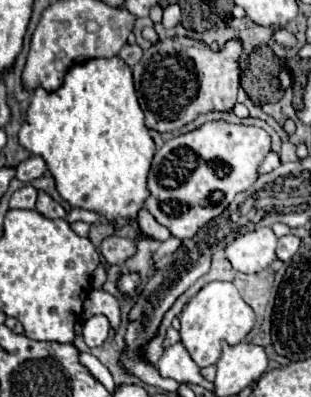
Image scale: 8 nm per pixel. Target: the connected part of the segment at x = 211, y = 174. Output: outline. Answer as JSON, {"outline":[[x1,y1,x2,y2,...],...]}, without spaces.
{"outline":[[211,120,195,128,193,132,169,138,153,156,147,188,151,192,145,208,155,216,159,224,169,228,179,240,193,238,201,226,217,218,235,198,235,194,247,190,259,176,259,166,271,150,269,134,253,124,231,124,225,120]]}

